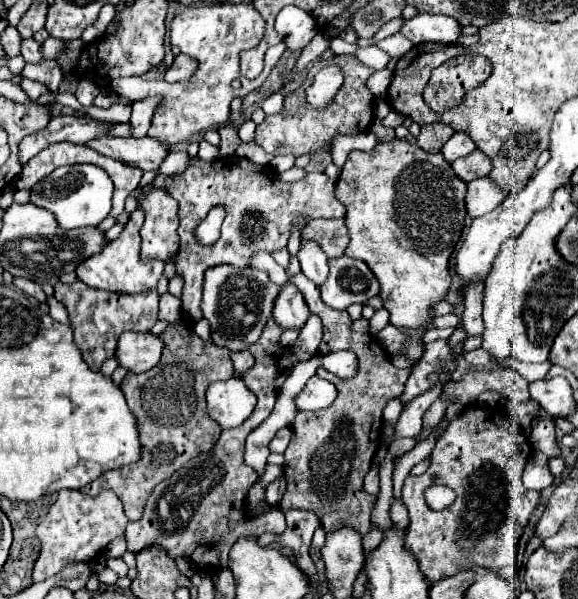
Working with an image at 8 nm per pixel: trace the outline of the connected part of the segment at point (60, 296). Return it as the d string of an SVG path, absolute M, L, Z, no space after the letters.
M77 280L73 284L55 284L55 298L65 304L71 328L75 332L75 344L91 370L101 370L101 364L113 356L121 332L149 332L151 326L157 322L157 290L143 292L139 296L119 296L115 292L89 288L87 284Z

